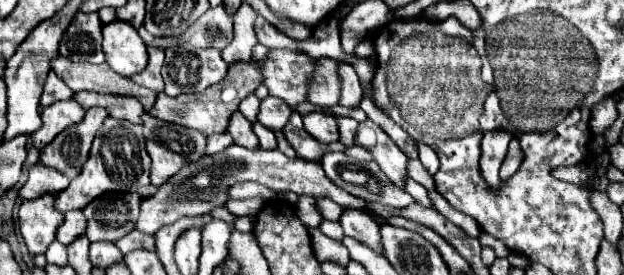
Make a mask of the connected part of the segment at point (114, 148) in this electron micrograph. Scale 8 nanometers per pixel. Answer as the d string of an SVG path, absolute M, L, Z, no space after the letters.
M108 116L98 128L98 136L94 138L90 160L82 166L82 172L76 176L76 180L70 182L68 188L58 192L56 196L56 208L60 212L68 212L74 208L84 208L94 198L98 198L104 192L132 192L136 188L150 184L150 156L146 152L146 140L142 134L142 124L130 124L126 120L118 120Z

